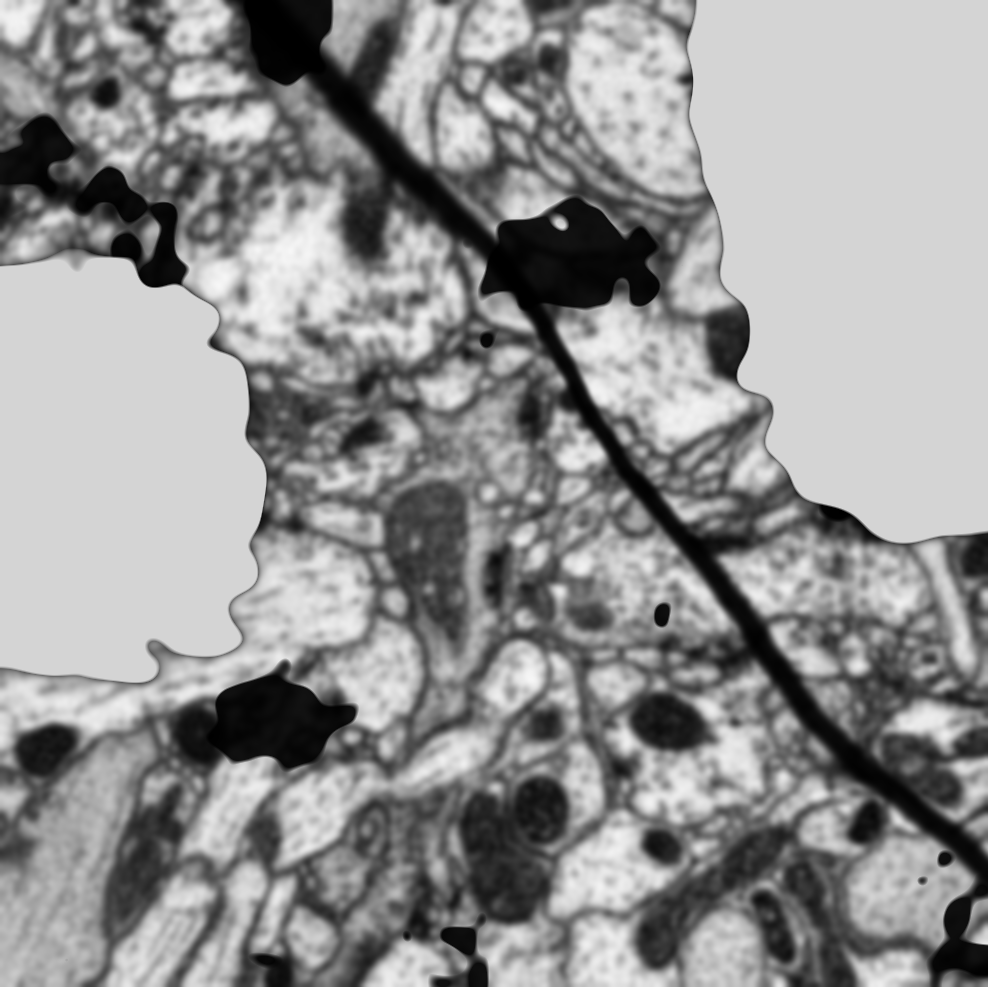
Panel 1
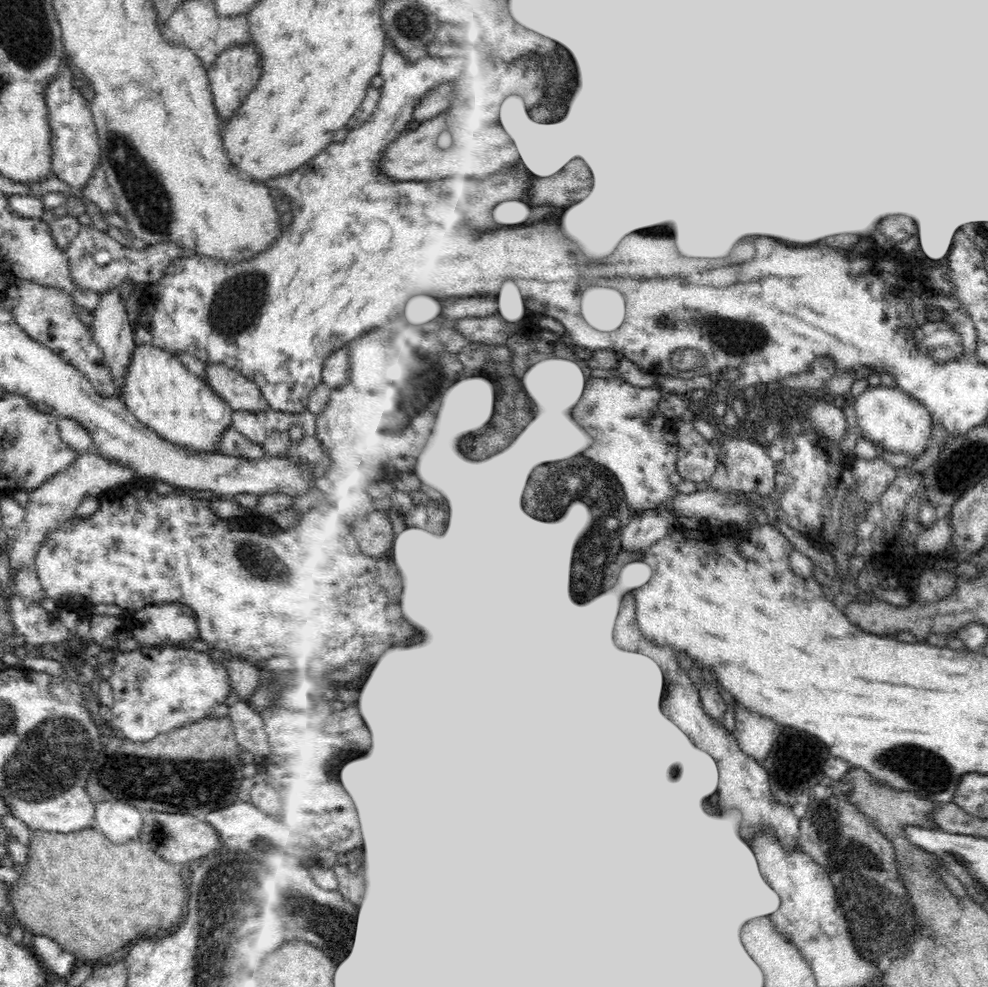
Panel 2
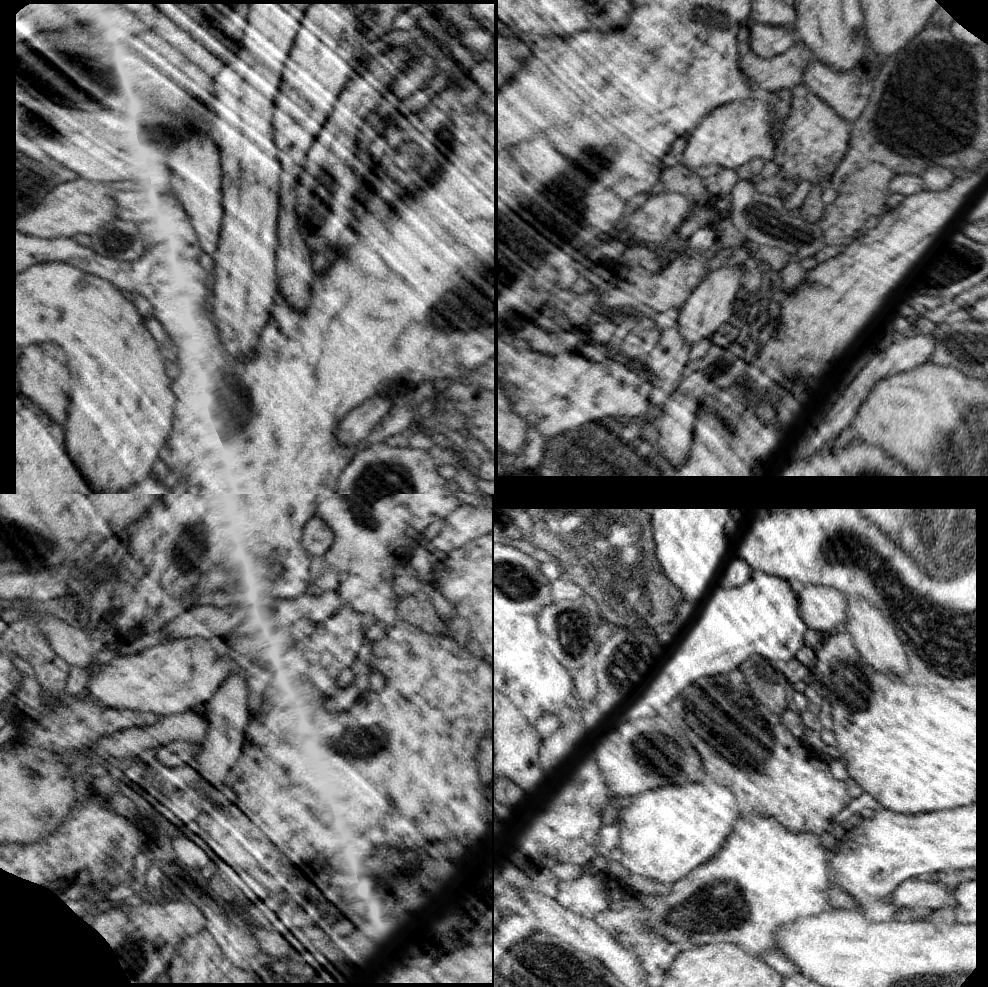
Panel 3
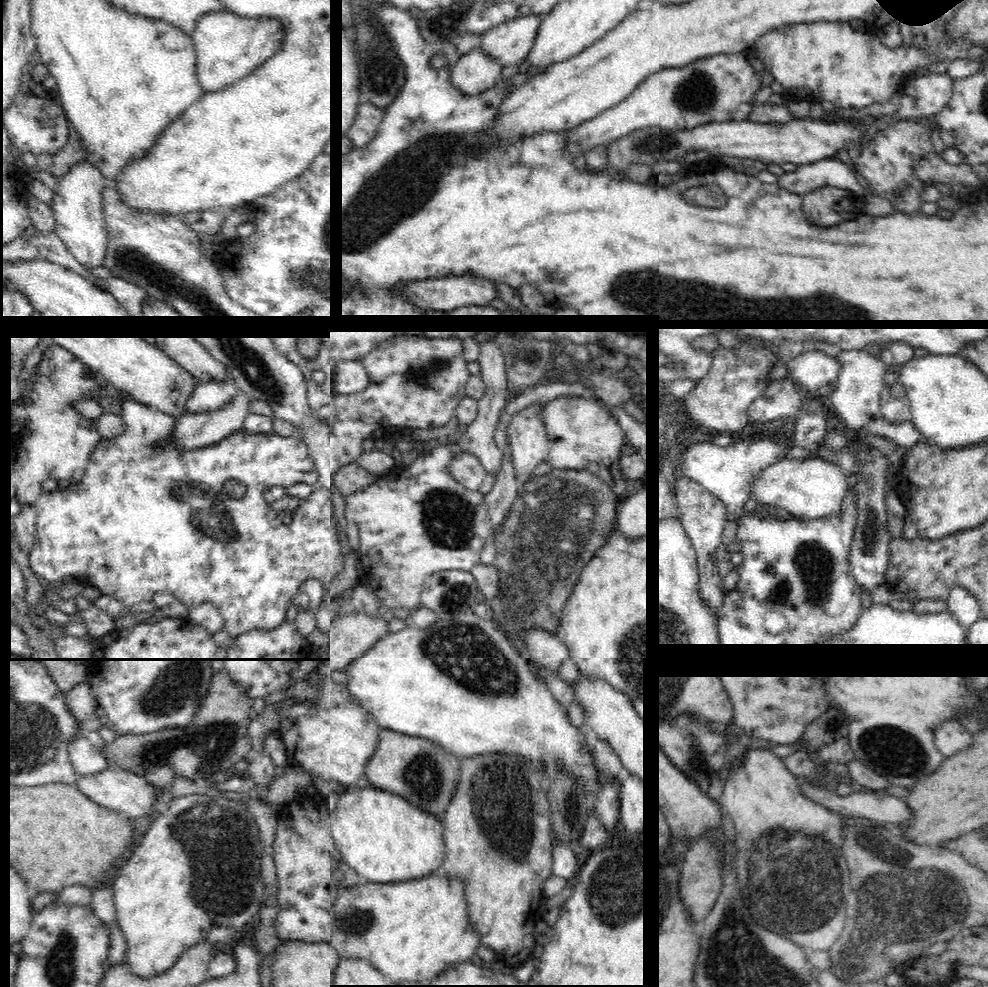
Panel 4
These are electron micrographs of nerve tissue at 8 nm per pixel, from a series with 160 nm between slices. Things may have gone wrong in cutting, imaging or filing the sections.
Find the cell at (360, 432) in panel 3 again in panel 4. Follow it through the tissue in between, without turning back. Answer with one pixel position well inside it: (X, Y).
(446, 293)

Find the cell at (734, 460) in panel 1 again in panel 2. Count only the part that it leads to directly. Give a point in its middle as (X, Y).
(157, 387)

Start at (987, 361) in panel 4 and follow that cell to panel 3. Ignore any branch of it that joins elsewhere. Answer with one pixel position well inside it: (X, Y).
(788, 69)

